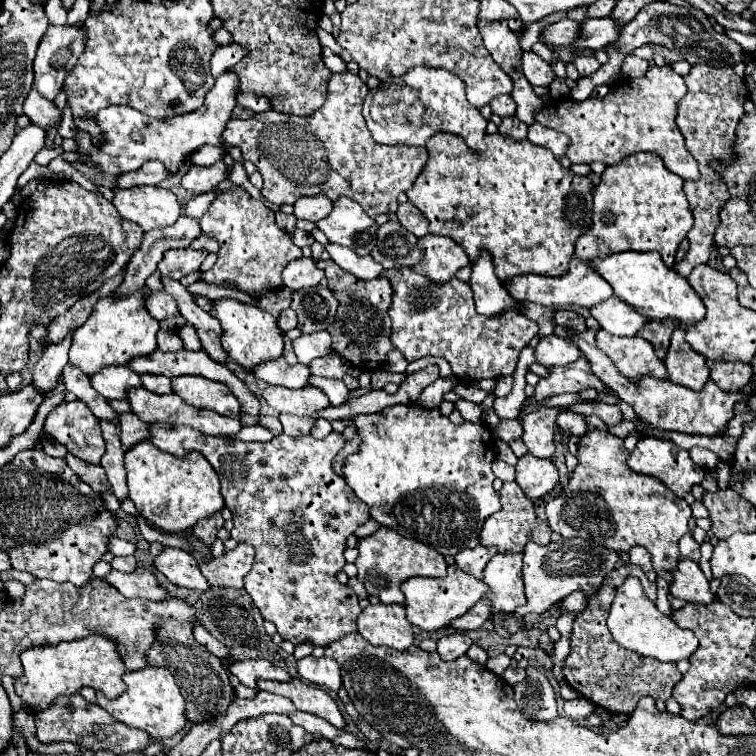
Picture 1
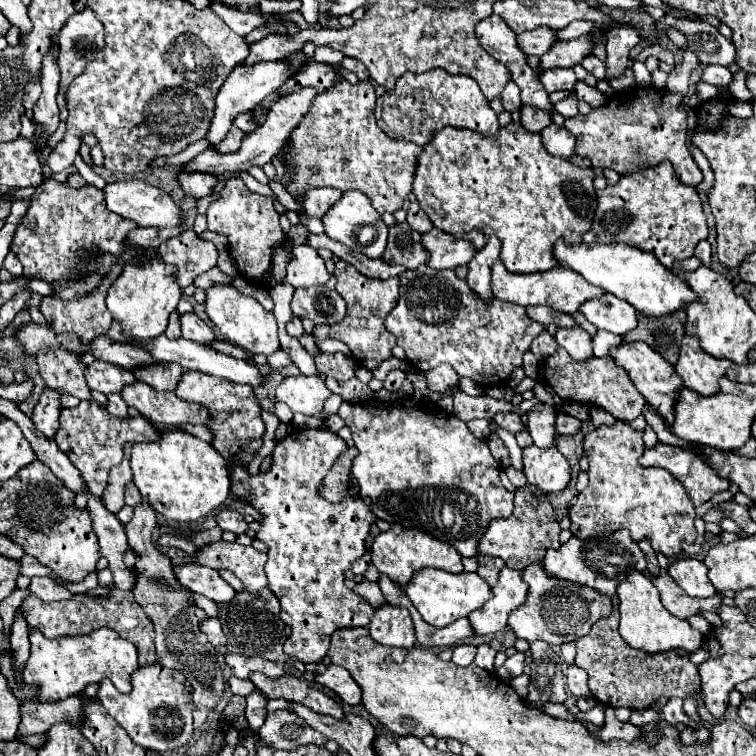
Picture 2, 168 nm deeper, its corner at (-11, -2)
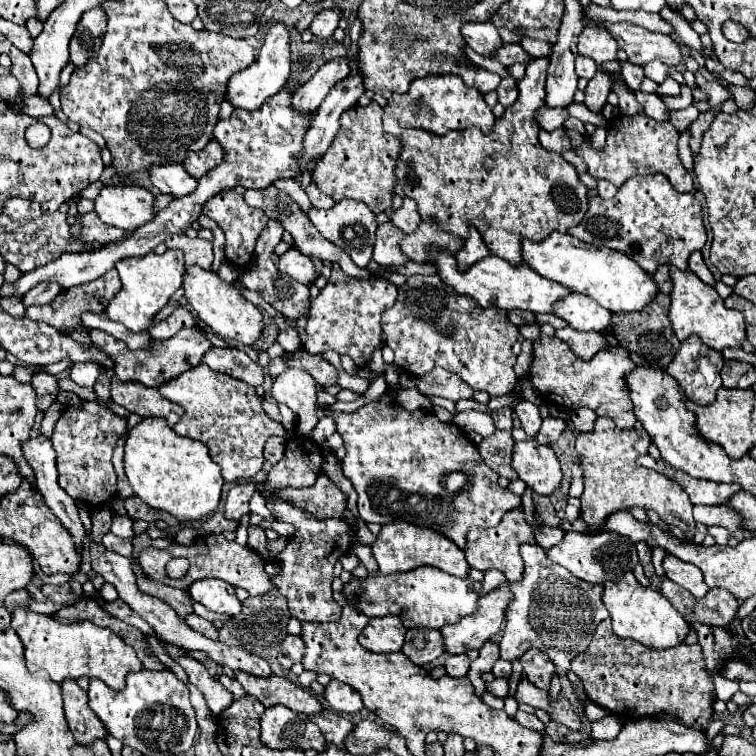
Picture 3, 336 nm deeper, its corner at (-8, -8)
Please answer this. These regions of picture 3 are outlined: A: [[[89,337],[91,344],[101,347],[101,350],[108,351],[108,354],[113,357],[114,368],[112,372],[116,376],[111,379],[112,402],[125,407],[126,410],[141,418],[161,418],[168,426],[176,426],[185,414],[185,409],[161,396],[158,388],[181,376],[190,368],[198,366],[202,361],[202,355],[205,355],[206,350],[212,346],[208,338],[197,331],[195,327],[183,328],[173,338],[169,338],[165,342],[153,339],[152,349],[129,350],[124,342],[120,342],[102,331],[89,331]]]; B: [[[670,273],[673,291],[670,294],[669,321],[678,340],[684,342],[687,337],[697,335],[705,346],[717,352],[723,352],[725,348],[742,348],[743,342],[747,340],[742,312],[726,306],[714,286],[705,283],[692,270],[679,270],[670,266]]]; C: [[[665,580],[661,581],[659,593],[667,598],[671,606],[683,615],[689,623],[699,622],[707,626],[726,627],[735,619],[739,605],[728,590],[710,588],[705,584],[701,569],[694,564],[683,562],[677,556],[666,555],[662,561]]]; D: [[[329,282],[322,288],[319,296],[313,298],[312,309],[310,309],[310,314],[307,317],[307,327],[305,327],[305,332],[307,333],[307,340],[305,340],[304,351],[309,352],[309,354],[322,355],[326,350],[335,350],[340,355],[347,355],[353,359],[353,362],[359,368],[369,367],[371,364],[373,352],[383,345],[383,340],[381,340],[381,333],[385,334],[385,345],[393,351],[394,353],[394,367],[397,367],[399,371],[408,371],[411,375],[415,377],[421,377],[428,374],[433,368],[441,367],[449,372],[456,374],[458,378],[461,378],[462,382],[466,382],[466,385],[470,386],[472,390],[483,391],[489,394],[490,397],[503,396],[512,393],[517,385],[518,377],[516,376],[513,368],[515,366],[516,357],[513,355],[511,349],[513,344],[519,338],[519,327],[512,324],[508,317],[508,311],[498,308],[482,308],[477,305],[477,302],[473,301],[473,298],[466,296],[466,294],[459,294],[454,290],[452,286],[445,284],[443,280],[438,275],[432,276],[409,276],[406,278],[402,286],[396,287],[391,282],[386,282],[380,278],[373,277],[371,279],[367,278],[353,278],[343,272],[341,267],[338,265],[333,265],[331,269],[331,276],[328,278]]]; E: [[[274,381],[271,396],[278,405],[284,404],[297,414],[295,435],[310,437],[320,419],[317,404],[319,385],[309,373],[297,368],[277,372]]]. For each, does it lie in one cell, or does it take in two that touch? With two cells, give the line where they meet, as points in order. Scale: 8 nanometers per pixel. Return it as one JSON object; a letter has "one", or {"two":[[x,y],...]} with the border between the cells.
{"A":{"two":[[116,377],[123,381],[136,381],[146,387],[157,389]]},"B":"one","C":{"two":[[665,580],[674,581],[697,598],[701,598],[709,589]]},"D":{"two":[[398,287],[393,304],[381,314],[380,328],[382,332]]},"E":"one"}

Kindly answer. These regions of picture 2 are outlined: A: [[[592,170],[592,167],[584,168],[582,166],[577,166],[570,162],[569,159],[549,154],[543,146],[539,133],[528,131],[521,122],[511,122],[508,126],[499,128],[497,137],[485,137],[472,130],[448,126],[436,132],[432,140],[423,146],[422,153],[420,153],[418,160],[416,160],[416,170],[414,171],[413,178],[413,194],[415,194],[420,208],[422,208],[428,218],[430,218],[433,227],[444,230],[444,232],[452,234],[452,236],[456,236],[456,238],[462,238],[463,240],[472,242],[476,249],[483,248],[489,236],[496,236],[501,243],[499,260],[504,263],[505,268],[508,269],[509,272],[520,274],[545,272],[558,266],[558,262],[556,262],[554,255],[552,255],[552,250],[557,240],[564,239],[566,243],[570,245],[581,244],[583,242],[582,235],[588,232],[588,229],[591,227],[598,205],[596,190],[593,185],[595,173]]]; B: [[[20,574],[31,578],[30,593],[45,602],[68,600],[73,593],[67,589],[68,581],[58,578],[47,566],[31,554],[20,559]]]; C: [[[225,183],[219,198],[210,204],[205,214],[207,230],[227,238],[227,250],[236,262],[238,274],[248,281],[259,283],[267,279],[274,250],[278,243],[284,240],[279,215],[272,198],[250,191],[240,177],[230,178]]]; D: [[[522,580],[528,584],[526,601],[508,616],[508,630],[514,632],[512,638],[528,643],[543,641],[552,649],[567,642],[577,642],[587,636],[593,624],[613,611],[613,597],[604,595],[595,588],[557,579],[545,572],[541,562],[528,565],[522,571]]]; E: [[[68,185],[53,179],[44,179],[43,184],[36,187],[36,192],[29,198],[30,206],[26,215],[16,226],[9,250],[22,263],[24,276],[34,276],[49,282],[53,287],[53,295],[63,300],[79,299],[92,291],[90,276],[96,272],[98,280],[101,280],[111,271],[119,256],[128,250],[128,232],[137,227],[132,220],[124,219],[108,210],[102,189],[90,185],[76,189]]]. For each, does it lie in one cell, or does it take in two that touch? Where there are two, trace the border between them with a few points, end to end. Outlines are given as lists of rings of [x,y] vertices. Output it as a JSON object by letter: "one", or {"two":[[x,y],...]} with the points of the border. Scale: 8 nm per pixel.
{"A":"one","B":{"two":[[31,579],[35,576],[51,576],[65,586]]},"C":"one","D":"one","E":"one"}

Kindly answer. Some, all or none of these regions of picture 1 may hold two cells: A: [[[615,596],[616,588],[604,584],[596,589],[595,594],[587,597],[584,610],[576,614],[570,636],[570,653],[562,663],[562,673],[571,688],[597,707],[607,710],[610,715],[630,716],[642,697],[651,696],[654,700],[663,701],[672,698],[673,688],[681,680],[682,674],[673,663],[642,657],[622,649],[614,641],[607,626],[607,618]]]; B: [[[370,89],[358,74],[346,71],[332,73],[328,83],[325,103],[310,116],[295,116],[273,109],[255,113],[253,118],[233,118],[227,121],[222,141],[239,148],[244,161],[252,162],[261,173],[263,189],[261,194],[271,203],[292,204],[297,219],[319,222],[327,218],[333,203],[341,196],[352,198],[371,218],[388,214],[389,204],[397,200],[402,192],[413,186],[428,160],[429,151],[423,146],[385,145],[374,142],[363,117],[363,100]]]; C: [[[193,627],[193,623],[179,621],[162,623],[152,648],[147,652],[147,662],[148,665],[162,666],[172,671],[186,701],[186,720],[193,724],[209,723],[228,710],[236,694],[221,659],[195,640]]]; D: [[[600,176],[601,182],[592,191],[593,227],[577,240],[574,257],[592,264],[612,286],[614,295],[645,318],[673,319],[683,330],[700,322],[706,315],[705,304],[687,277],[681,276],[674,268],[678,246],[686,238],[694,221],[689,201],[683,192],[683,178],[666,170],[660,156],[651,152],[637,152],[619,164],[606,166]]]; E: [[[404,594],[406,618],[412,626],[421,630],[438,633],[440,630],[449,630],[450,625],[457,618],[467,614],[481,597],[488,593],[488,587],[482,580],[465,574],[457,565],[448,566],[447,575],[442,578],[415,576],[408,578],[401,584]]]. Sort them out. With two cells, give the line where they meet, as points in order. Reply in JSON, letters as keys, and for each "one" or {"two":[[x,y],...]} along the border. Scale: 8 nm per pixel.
{"A":"one","B":{"two":[[333,202],[325,195],[319,193],[301,195],[293,204]]},"C":"one","D":{"two":[[591,263],[597,258],[620,251],[654,250],[666,265],[673,267]]},"E":"one"}

